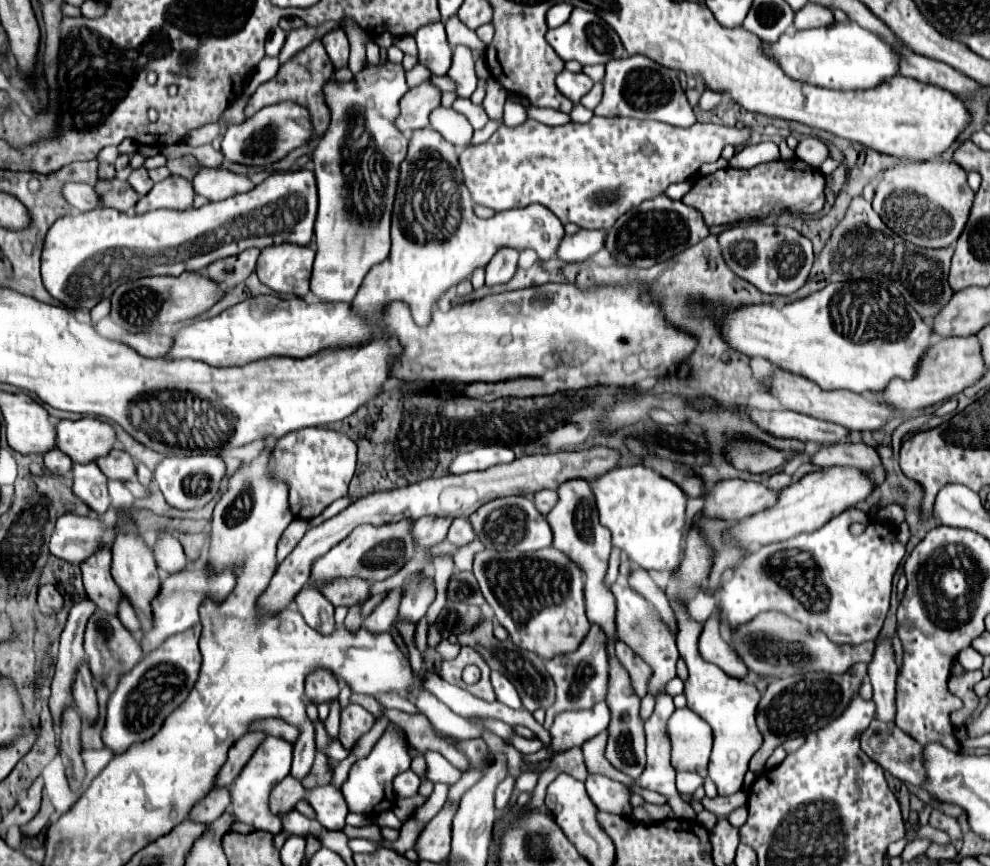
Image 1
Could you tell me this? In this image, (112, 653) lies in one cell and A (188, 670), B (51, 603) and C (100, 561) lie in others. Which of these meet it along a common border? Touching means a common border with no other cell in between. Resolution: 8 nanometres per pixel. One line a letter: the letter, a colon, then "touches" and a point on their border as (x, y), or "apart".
A: touches (133, 667)
B: apart
C: touches (106, 612)

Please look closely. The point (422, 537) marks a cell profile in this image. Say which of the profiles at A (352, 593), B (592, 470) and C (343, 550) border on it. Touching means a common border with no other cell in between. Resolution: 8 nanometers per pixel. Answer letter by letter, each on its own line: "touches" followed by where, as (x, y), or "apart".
A: apart
B: touches (434, 516)
C: touches (411, 536)

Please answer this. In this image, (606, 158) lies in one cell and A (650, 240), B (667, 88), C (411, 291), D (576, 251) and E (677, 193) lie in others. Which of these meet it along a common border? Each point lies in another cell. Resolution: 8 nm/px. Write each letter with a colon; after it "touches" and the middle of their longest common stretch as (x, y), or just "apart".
A: touches (634, 207)
B: touches (647, 120)
C: touches (535, 204)
D: touches (594, 229)
E: touches (676, 182)

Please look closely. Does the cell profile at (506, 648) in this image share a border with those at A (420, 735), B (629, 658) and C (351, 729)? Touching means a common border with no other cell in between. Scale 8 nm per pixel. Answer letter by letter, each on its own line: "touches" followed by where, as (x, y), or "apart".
A: apart
B: apart
C: apart

